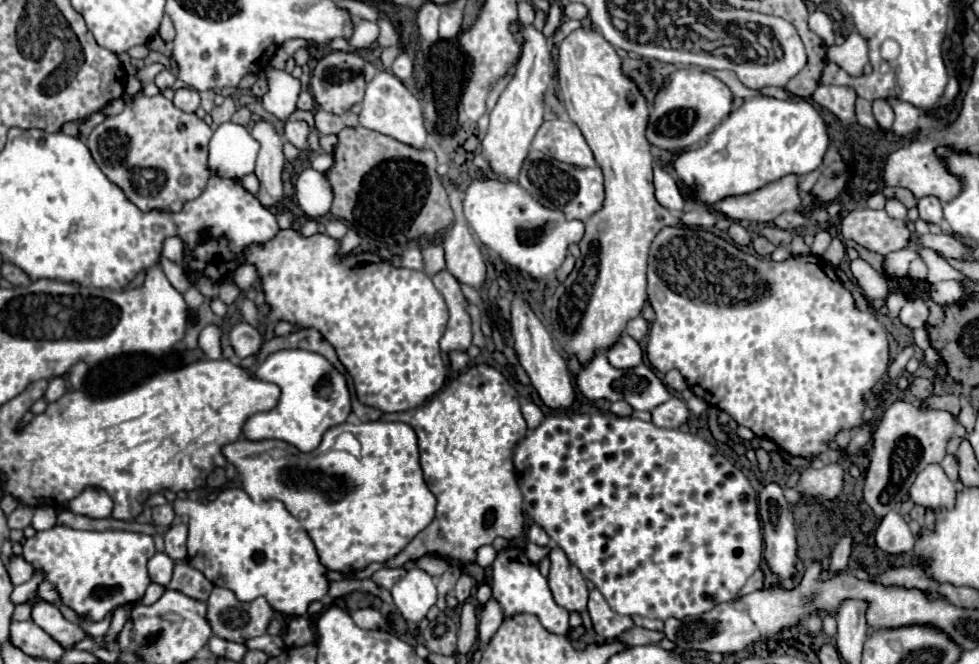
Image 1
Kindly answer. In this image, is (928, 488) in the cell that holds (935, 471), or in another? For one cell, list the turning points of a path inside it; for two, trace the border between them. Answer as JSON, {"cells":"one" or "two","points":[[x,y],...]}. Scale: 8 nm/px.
{"cells":"one","points":[[935,489]]}

